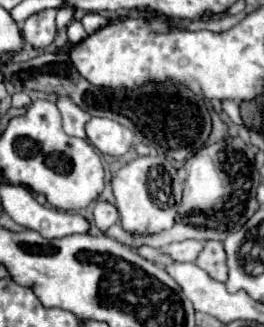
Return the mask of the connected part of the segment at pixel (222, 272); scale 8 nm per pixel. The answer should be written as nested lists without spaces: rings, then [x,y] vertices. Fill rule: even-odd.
[[[206,241],[204,249],[200,251],[196,265],[204,269],[214,281],[226,281],[226,263],[224,263],[224,249],[222,243]]]

